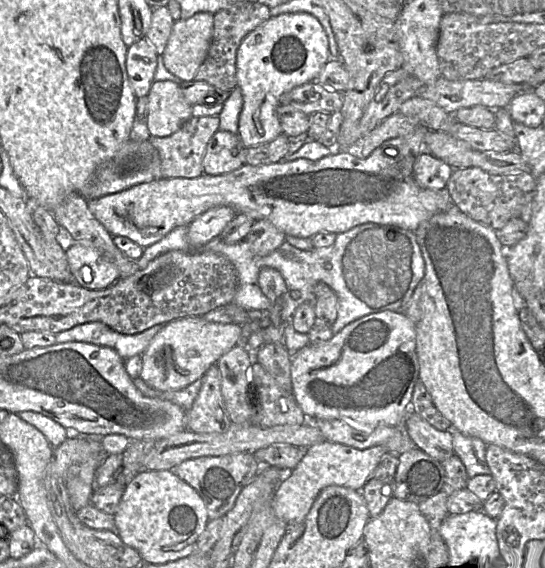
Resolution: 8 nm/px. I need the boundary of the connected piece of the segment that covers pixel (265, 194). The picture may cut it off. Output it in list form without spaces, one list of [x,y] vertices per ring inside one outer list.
[[[417,125],[410,134],[385,141],[367,158],[360,158],[353,151],[334,151],[318,160],[301,158],[259,166],[245,164],[222,175],[202,174],[192,179],[156,179],[118,193],[87,200],[87,206],[94,218],[112,236],[127,237],[143,248],[160,241],[179,226],[188,226],[202,213],[219,206],[230,206],[237,214],[245,214],[254,221],[268,220],[285,235],[299,238],[312,238],[324,231],[339,234],[365,223],[395,225],[416,231],[422,222],[434,214],[448,210],[454,204],[446,189],[423,188],[415,180],[413,165],[418,155],[424,151],[427,130],[429,129]]]

